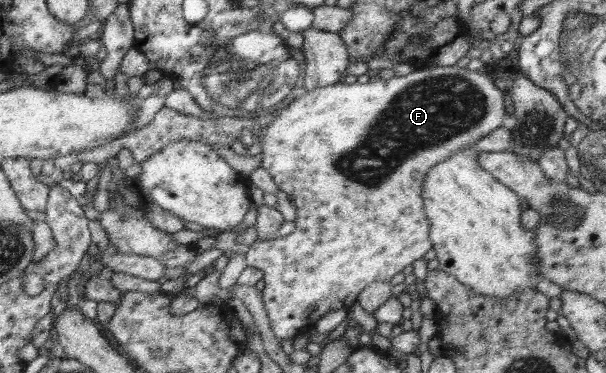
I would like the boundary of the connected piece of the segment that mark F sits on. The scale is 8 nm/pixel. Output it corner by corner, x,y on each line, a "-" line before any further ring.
456,65
416,69
404,77
395,76
390,80
380,79
363,84
359,82
346,84
345,81
340,81
334,85
303,91
286,108
278,111
278,115
272,120
272,123
262,129
264,133
259,142
260,148
262,148
261,167
268,171
279,189
292,197
296,206
295,229
289,236
254,241
244,257
247,266
260,269
263,273
262,281
265,283
265,287
261,291
263,302
267,309
270,327
279,339
279,344
283,339
297,336
299,333
308,333
330,311
338,311
338,309
347,311
357,301
359,293
366,286
382,283
382,281
390,282
396,274
402,272
406,265
414,263
416,259
420,259
427,251
430,251
432,247
429,238
430,222
426,217
421,196
423,181
429,169
439,161
448,159
458,150
474,149
482,137
486,137
488,133
492,133
502,126
505,115
504,94
494,84
492,75
486,75
481,70
461,69

